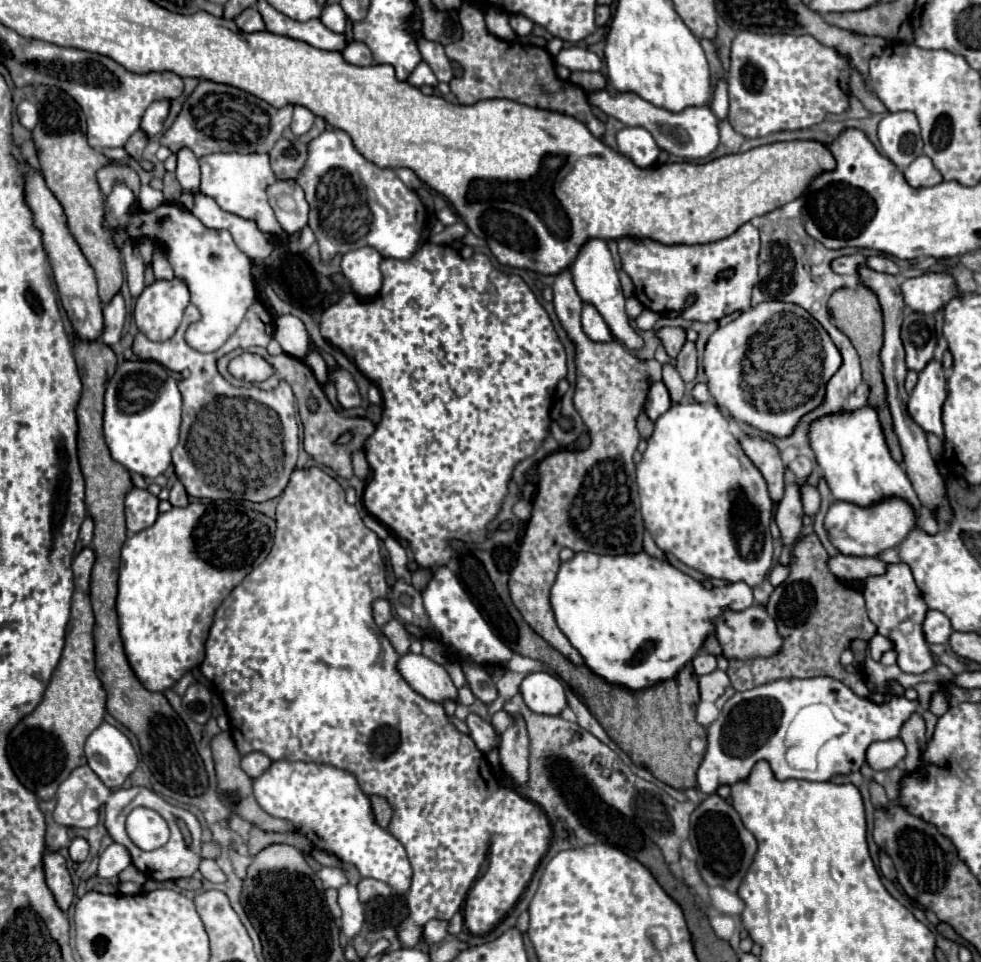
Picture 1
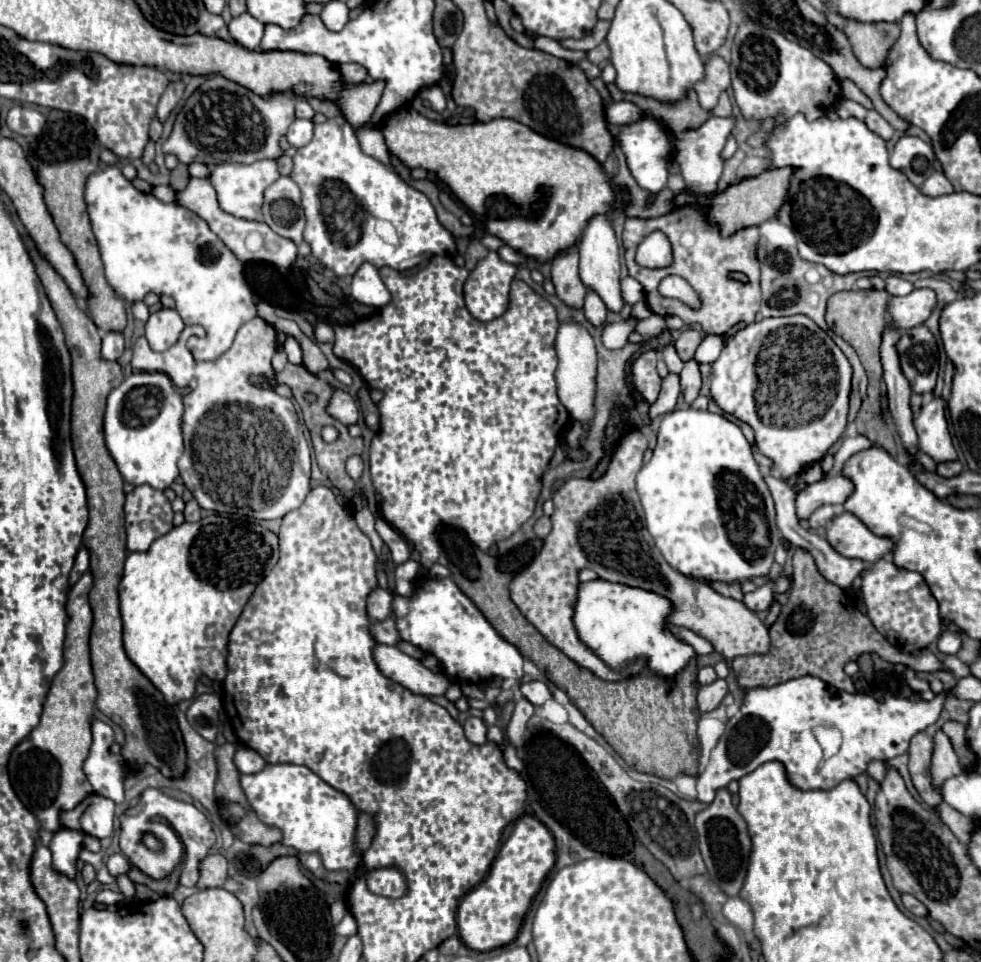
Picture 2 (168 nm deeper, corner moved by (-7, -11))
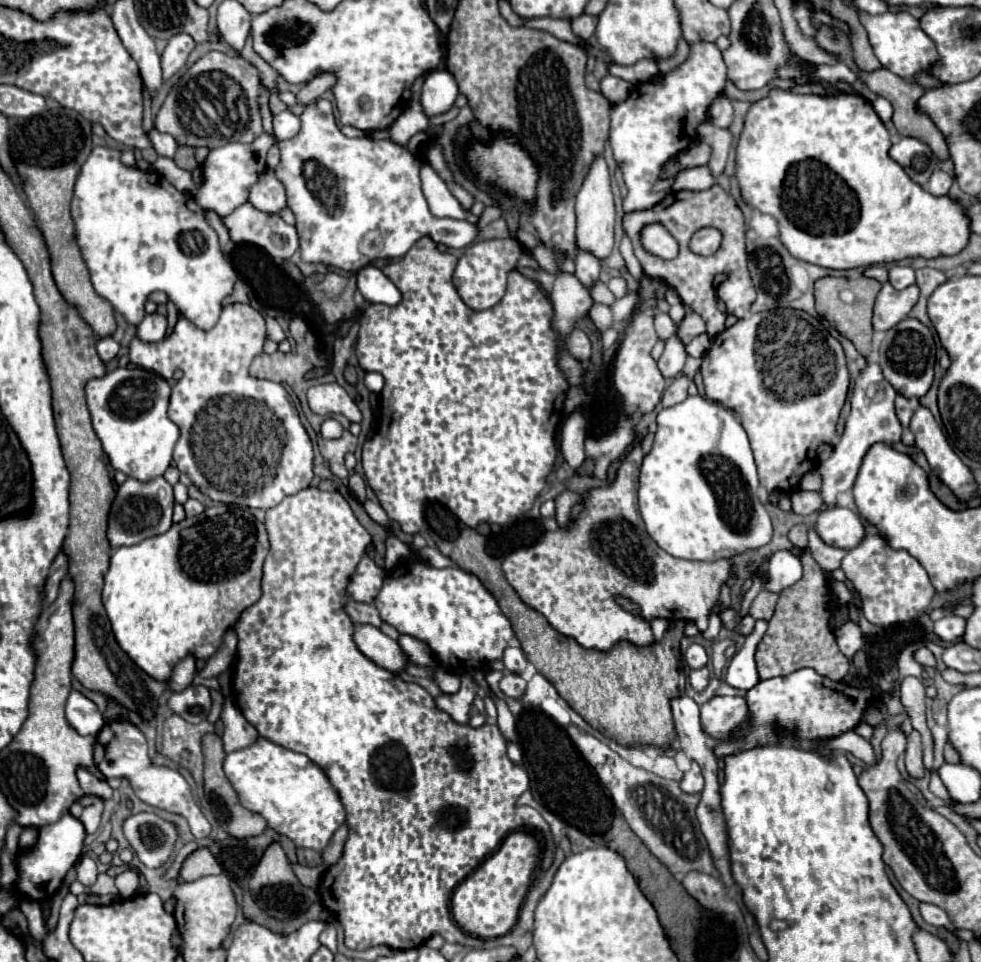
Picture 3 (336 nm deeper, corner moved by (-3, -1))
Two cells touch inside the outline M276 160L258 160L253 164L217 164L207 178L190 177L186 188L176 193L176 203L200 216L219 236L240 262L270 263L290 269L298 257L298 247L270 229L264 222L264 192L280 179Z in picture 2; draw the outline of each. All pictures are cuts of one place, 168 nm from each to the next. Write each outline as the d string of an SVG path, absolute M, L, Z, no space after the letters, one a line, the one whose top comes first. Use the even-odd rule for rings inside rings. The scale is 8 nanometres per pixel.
M258 160L253 164L217 164L211 169L208 179L216 191L218 205L221 210L235 216L255 222L264 222L262 207L264 192L280 179L276 160Z
M190 177L186 188L182 190L182 192L176 193L175 202L200 216L200 218L208 224L210 230L212 230L216 236L220 237L224 244L228 246L228 249L230 249L243 264L249 262L264 262L270 263L278 269L282 269L281 266L288 266L287 269L290 269L296 264L294 260L299 260L298 247L294 245L294 242L276 234L265 222L235 218L235 216L231 216L231 214L227 214L227 212L221 210L218 205L216 191L208 177Z

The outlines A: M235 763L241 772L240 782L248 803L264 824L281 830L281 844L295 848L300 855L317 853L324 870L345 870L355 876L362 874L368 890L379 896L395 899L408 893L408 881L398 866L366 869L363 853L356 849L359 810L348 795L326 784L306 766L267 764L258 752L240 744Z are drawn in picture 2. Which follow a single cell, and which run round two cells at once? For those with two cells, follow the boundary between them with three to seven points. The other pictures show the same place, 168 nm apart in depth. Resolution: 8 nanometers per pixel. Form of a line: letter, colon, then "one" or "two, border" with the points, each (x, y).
A: two, border (267, 764), (262, 771), (241, 774)

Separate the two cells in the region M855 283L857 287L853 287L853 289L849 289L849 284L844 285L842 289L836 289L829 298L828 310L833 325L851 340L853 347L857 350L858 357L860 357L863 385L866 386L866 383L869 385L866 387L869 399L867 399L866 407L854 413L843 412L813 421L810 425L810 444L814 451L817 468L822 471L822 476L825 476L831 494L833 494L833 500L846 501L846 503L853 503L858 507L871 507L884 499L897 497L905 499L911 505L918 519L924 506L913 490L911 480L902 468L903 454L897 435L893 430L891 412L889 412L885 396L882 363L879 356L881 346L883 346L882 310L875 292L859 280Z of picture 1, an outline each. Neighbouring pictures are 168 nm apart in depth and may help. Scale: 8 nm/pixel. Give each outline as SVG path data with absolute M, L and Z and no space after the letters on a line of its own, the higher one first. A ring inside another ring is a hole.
M859 280L855 281L857 287L849 289L849 284L846 284L842 289L836 289L828 301L828 310L831 322L839 331L842 331L844 336L851 340L853 347L857 350L860 357L860 367L862 370L863 385L869 385L866 390L869 392L867 406L875 409L879 422L885 436L889 452L893 456L893 460L902 464L903 454L899 445L899 440L893 430L891 412L887 404L885 396L885 384L882 374L882 363L879 352L883 346L883 318L882 310L875 292Z
M866 406L854 413L843 412L816 419L810 425L809 439L817 468L825 476L833 500L871 507L884 499L897 497L905 499L916 518L920 518L924 506L902 464L893 460L875 409Z

